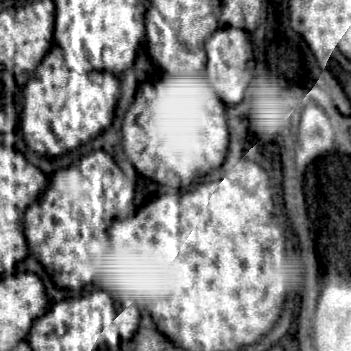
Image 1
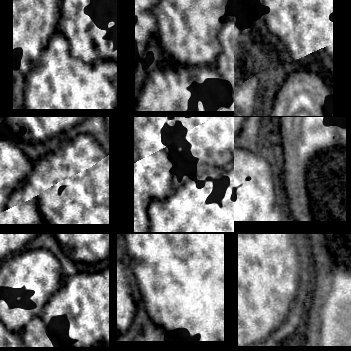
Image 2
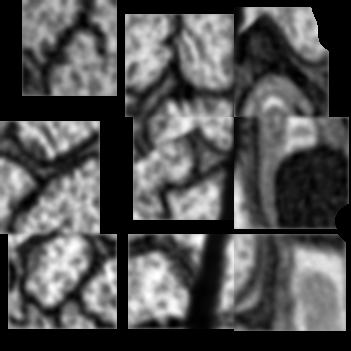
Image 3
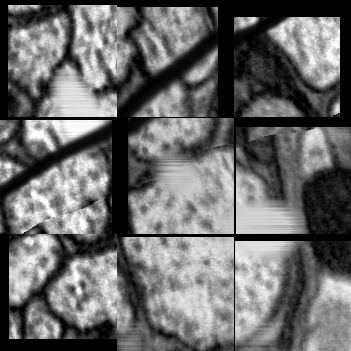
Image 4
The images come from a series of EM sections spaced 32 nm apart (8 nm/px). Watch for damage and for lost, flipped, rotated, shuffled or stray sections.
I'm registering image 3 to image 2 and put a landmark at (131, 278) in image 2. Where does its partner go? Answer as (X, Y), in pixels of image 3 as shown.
(182, 267)

